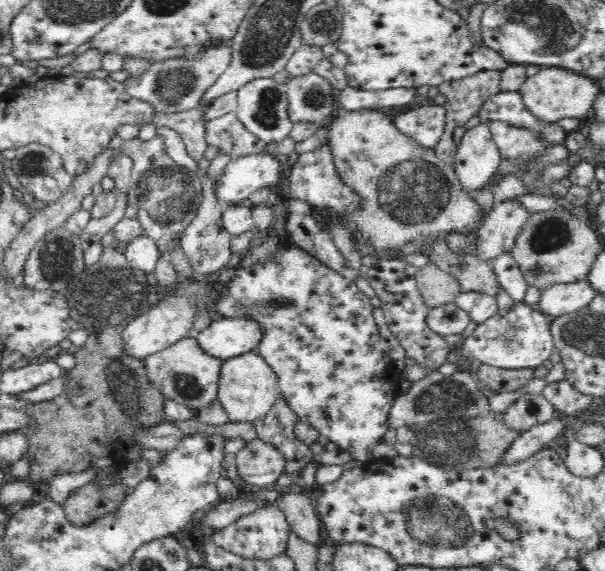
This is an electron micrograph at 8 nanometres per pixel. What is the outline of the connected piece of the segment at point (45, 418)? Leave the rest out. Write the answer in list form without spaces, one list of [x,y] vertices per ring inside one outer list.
[[[110,246],[104,248],[101,258],[92,267],[85,267],[80,275],[75,275],[62,292],[67,299],[71,318],[80,323],[80,327],[87,329],[89,337],[74,353],[77,362],[72,369],[67,370],[68,381],[64,391],[50,401],[29,403],[22,409],[24,414],[31,416],[31,423],[16,432],[27,437],[29,447],[23,457],[27,458],[31,465],[26,480],[35,488],[50,484],[58,475],[86,473],[86,470],[92,469],[101,458],[115,460],[115,470],[125,469],[130,463],[141,460],[143,452],[148,449],[138,444],[138,435],[166,422],[163,410],[166,397],[153,390],[145,362],[126,355],[124,340],[121,338],[121,333],[128,323],[148,312],[152,303],[162,297],[160,294],[156,295],[156,290],[152,291],[152,287],[148,286],[145,271],[133,268],[123,251],[119,251],[116,246]]]

